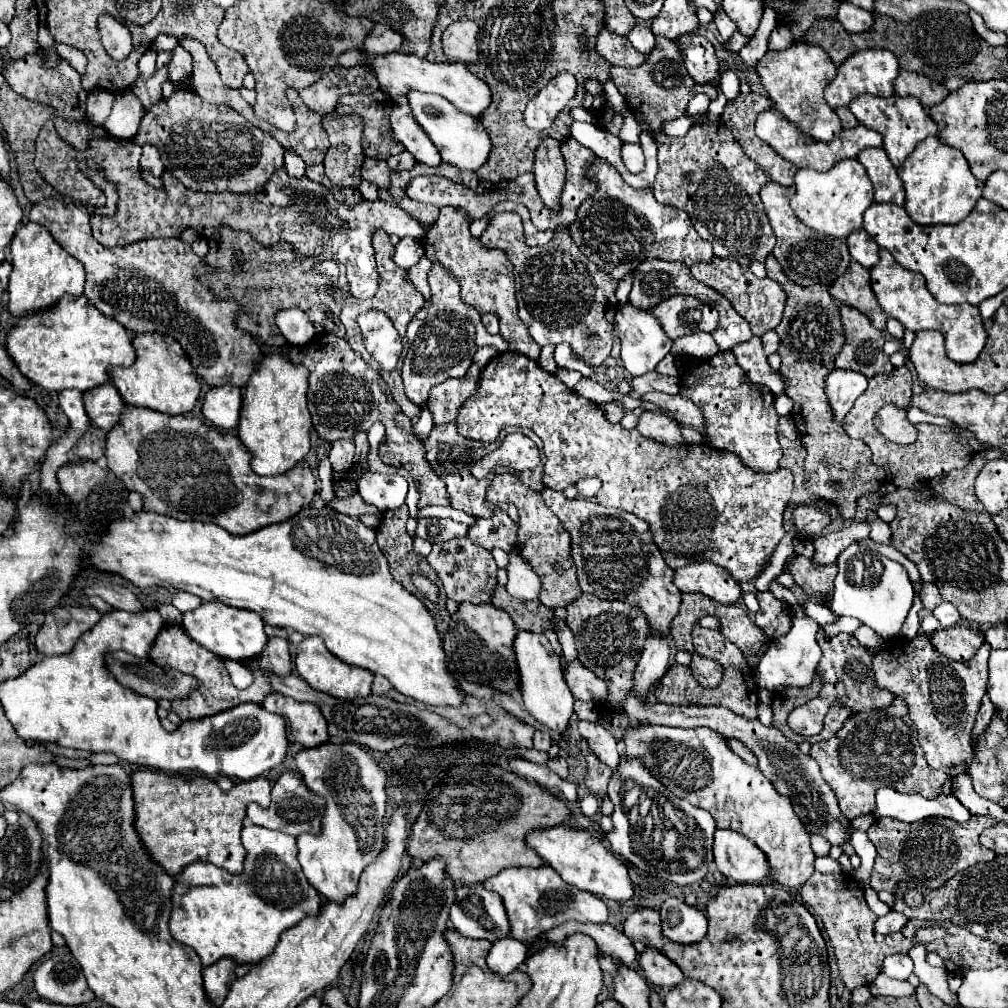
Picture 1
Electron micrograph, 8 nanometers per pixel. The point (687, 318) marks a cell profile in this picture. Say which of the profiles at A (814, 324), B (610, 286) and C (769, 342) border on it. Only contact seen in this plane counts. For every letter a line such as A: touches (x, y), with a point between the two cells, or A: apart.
A: apart
B: apart
C: apart

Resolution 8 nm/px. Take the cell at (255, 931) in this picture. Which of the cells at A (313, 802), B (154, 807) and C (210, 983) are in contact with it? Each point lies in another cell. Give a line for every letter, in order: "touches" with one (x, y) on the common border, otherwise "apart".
A: touches (273, 829)
B: touches (218, 865)
C: touches (220, 960)

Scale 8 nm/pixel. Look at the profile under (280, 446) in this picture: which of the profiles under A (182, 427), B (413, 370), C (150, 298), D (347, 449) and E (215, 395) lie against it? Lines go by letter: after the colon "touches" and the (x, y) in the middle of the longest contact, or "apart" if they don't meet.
A: touches (251, 459)
B: apart
C: touches (253, 371)
D: apart
E: touches (240, 409)

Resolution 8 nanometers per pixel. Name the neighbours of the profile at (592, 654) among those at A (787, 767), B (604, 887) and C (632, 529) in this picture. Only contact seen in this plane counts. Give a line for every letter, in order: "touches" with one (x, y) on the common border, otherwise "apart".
A: touches (623, 699)
B: apart
C: touches (622, 601)

